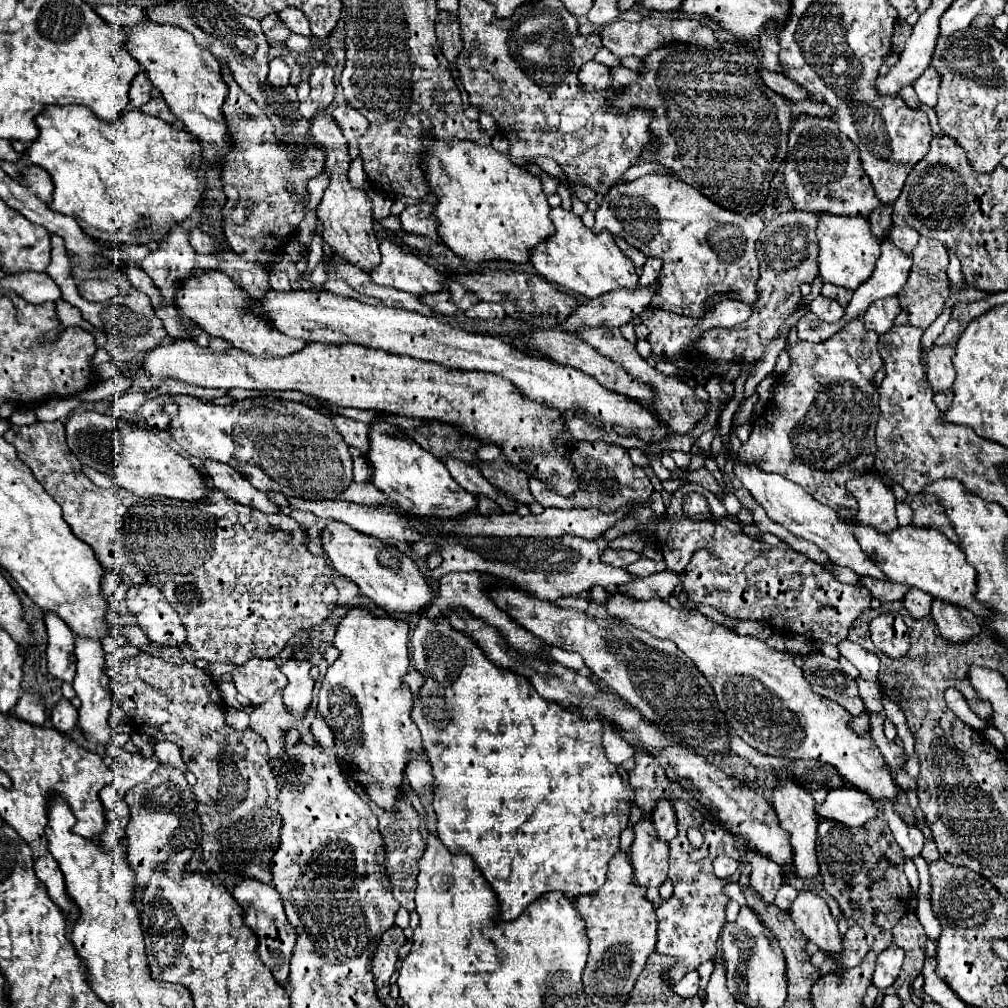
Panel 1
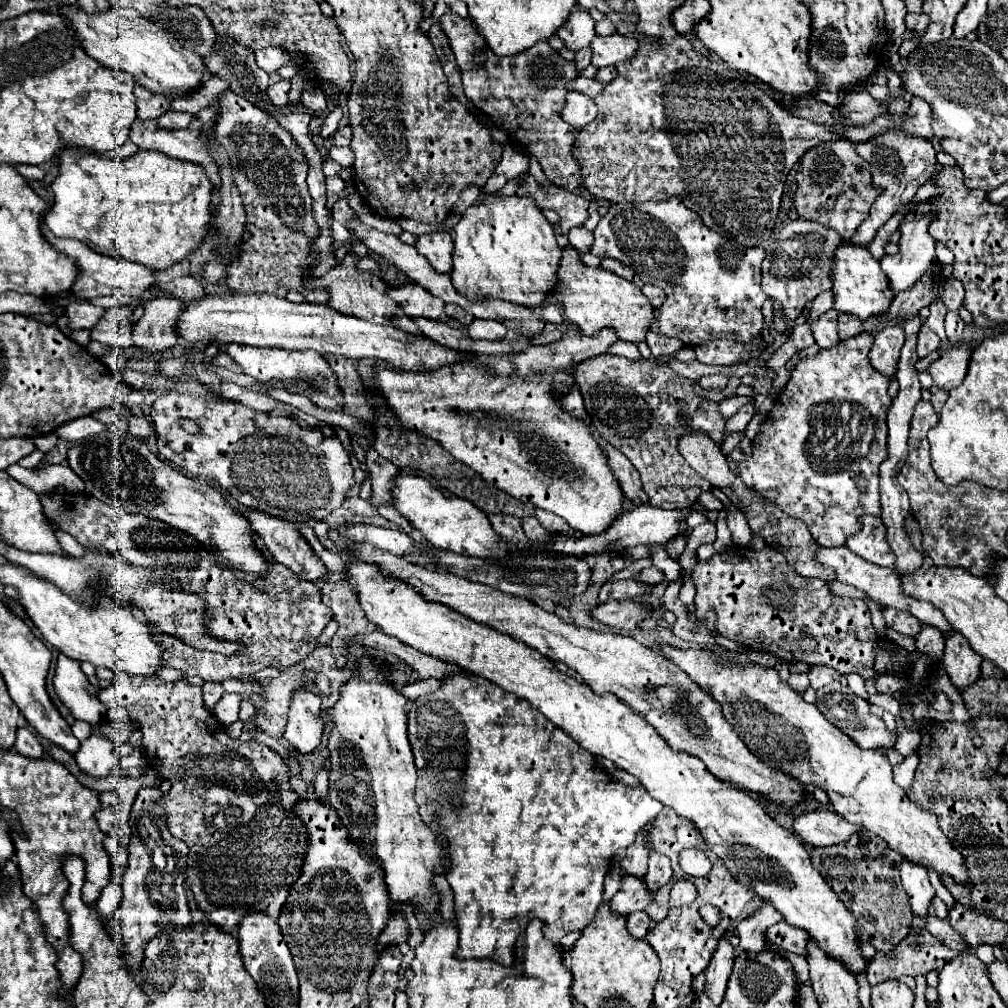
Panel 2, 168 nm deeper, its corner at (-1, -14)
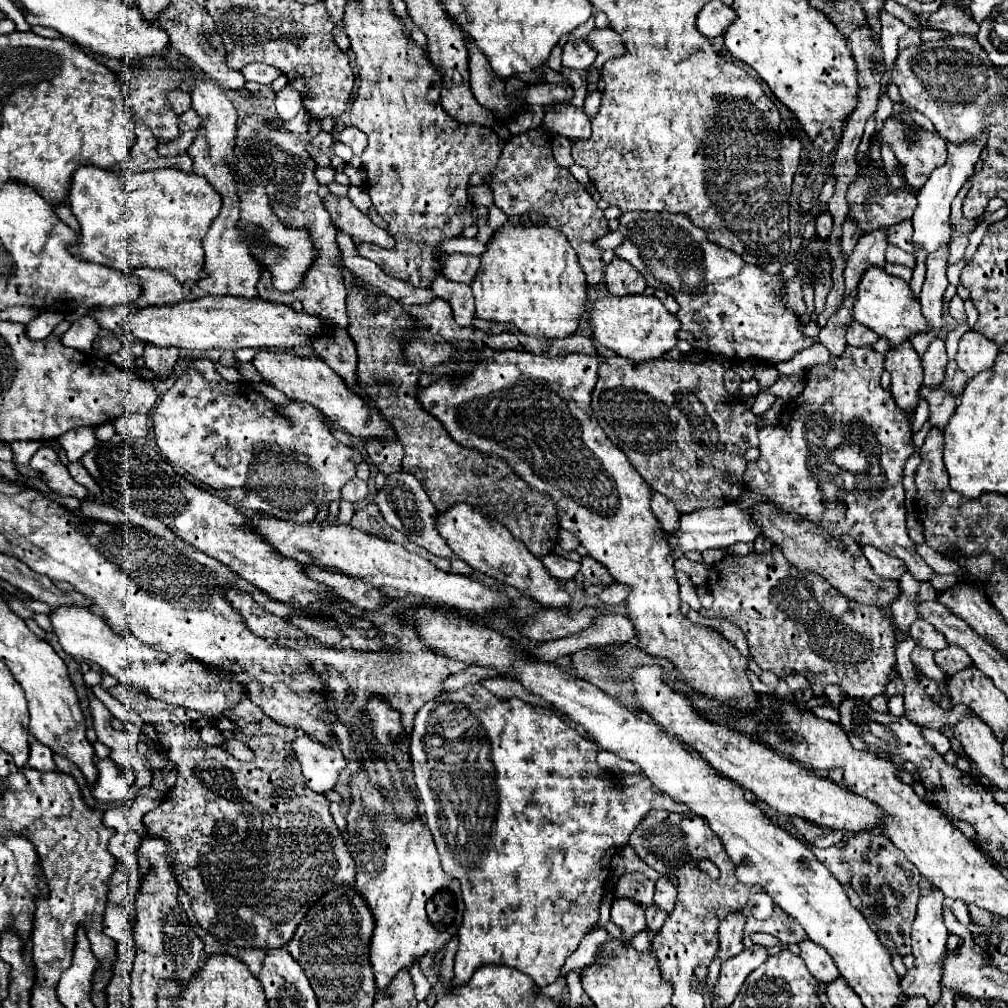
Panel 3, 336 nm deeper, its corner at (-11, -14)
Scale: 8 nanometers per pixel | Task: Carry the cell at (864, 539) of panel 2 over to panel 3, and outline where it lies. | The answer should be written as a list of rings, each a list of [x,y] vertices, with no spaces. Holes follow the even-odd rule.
[[[862,546],[862,552],[864,556],[868,558],[872,570],[882,576],[882,578],[892,578],[892,580],[898,580],[902,576],[902,572],[906,570],[904,562],[898,560],[898,558],[892,558],[888,556],[886,552],[880,552],[878,548],[874,546]]]

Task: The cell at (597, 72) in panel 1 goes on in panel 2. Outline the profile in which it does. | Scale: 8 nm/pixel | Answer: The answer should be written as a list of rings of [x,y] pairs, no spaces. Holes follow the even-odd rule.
[[[570,92],[566,96],[566,102],[562,106],[562,120],[566,120],[566,124],[580,130],[586,124],[590,124],[594,116],[596,116],[596,104],[592,102],[592,98],[580,92]]]

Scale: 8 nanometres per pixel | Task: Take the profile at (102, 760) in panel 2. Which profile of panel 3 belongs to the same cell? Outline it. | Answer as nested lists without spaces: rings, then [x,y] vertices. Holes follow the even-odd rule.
[[[112,758],[96,762],[98,780],[92,784],[92,796],[100,802],[126,802],[134,798],[134,774],[122,770]]]

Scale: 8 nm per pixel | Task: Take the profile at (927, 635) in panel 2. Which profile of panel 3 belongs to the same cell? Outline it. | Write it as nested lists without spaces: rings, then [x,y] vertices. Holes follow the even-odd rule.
[[[946,646],[944,650],[936,650],[934,660],[946,674],[954,674],[972,664],[972,660],[966,656],[966,652],[958,646]]]

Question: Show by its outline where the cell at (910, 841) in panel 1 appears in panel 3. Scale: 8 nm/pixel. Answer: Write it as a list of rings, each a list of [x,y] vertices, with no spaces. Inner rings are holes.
[[[934,888],[930,894],[920,896],[918,900],[918,912],[916,920],[912,924],[912,956],[916,958],[914,970],[910,970],[902,980],[902,990],[910,996],[926,996],[928,1004],[936,1004],[940,998],[940,962],[946,950],[946,938],[948,930],[942,922],[942,906],[944,906],[944,894]]]

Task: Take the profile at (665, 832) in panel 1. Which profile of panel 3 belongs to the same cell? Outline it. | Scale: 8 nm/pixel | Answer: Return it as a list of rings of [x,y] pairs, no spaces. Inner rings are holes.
[[[660,874],[656,880],[656,894],[654,894],[654,904],[666,912],[672,912],[674,902],[676,902],[676,886],[672,884],[672,874]]]

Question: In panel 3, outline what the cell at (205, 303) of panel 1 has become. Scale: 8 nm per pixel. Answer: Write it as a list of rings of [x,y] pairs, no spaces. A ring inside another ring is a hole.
[[[260,350],[256,352],[252,364],[256,370],[262,374],[262,378],[284,392],[290,400],[294,402],[308,402],[324,412],[324,416],[334,424],[346,430],[352,436],[358,438],[392,438],[394,430],[386,420],[378,414],[378,410],[372,410],[356,392],[352,392],[346,382],[332,370],[320,356],[296,356],[290,352],[270,352],[270,350]]]

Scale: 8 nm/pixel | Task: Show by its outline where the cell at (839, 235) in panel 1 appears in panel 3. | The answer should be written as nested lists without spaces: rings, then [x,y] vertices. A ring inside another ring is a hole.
[[[870,266],[862,274],[862,280],[858,284],[858,294],[854,300],[854,308],[852,308],[852,316],[854,320],[874,330],[878,336],[888,338],[890,346],[896,346],[908,340],[912,332],[922,332],[924,328],[928,328],[928,324],[924,324],[924,318],[920,314],[920,304],[914,300],[908,282],[888,274],[880,266]]]

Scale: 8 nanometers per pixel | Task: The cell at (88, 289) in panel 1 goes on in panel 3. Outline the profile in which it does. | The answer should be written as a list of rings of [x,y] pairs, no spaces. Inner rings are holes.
[[[86,314],[70,326],[70,330],[62,336],[62,344],[70,348],[78,348],[80,352],[90,352],[98,332],[100,332],[98,322]]]

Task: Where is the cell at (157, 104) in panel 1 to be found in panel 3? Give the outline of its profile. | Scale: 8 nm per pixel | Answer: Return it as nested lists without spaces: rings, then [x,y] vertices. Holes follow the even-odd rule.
[[[192,108],[180,116],[180,130],[182,130],[182,132],[194,130],[194,128],[196,128],[196,124],[200,124],[200,118],[196,116],[196,112],[194,112]]]

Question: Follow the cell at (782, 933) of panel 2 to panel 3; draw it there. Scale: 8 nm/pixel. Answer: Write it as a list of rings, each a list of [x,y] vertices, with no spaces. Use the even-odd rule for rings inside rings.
[[[808,938],[802,940],[802,942],[798,942],[798,946],[800,946],[802,960],[806,962],[808,970],[812,972],[812,976],[816,980],[820,980],[820,982],[826,984],[826,980],[834,980],[836,974],[840,974],[838,968],[836,968],[836,964],[832,962],[832,956],[822,946],[814,944]]]

